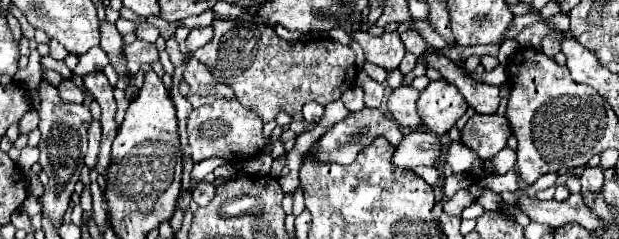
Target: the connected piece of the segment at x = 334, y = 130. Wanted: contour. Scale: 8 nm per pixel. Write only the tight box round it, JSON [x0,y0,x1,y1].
[308,108,404,164]

